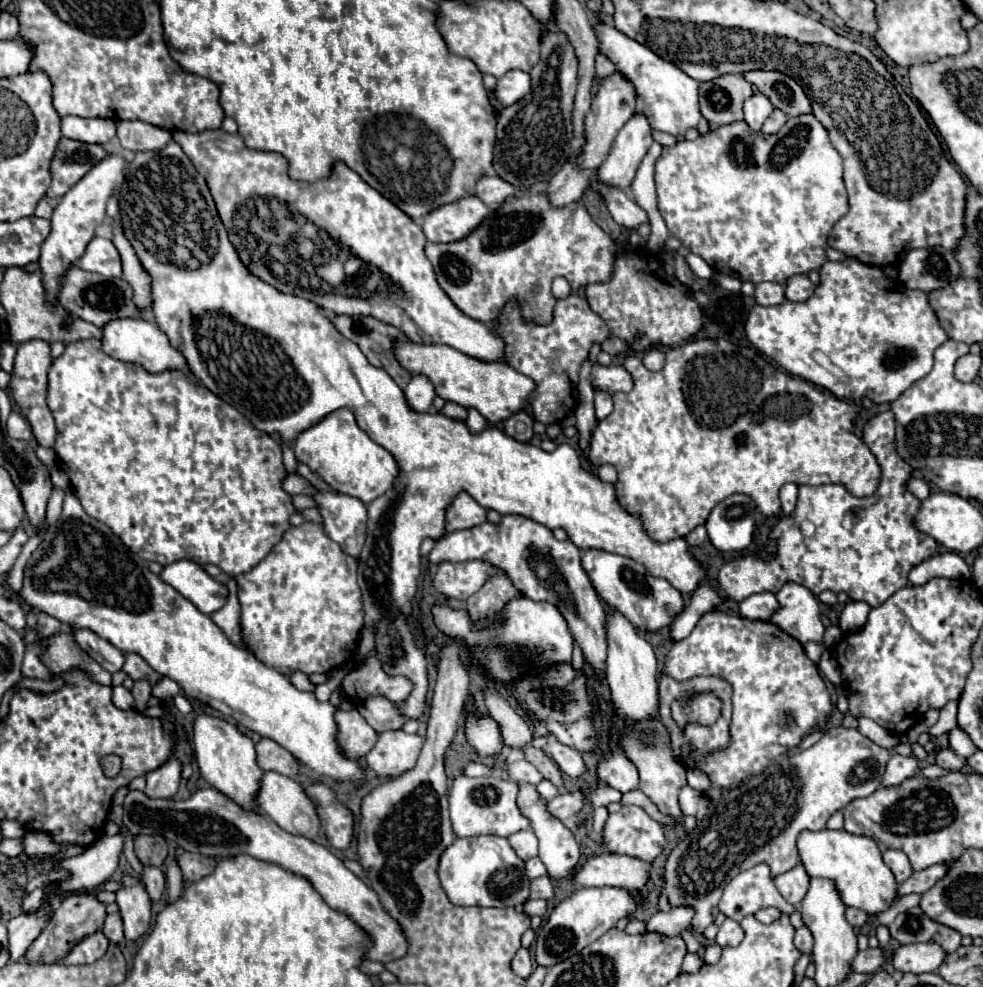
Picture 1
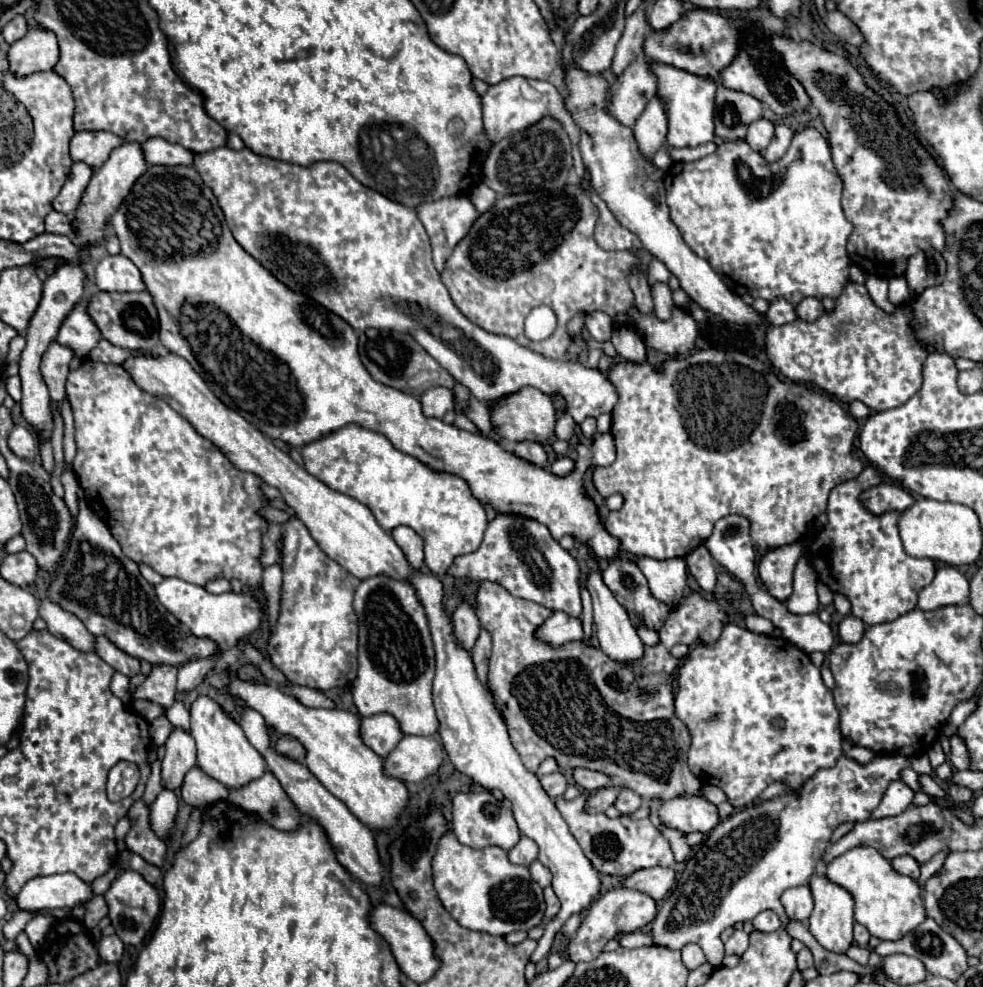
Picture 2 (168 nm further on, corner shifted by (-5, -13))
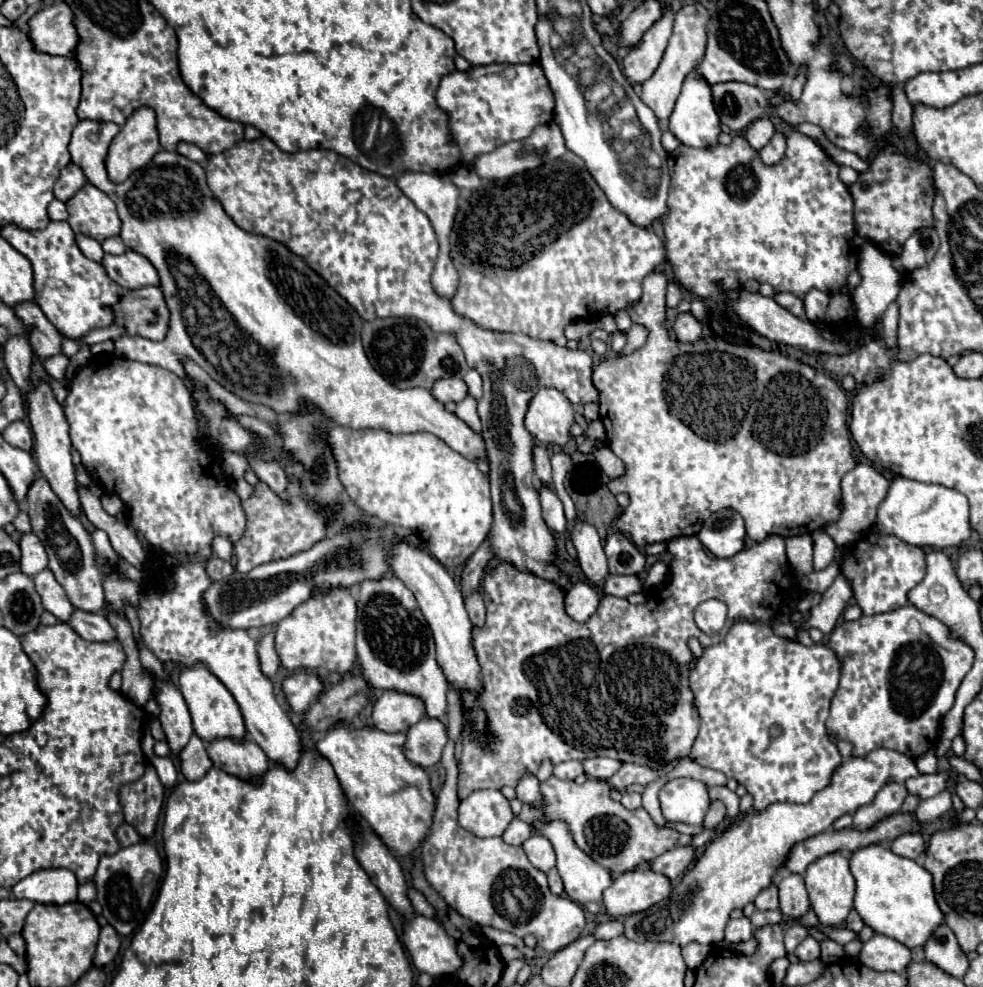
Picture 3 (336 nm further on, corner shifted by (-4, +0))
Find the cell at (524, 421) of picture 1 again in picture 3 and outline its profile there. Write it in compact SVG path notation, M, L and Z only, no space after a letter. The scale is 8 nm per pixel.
M534 445L532 455L534 455L534 473L536 473L538 481L550 485L552 469L550 469L550 455L548 455L548 451L544 447L540 447L540 445Z

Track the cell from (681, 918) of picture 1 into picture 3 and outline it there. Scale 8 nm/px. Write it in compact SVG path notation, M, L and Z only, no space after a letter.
M688 943L682 947L682 957L690 969L696 969L704 961L704 957L708 957L708 953L710 953L710 947L700 943Z

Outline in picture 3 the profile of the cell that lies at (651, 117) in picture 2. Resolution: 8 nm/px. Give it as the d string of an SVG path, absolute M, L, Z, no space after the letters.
M686 5L676 13L674 33L672 33L670 43L664 51L664 57L662 57L658 69L654 71L654 75L648 81L644 81L642 91L640 91L642 103L654 111L656 119L668 119L670 117L674 103L680 95L684 77L692 69L696 69L696 65L702 61L704 49L706 49L706 21L708 21L708 11L702 5Z

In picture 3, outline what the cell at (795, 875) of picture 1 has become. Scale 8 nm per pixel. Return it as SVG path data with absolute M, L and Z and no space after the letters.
M790 873L778 883L780 891L780 911L786 917L802 917L810 911L810 901L804 885L804 877Z

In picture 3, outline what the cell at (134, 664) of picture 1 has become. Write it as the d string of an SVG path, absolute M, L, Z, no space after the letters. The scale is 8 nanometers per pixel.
M76 609L72 613L72 621L68 625L86 641L98 641L98 643L112 643L116 637L116 629L108 623L104 613L88 613L82 609Z

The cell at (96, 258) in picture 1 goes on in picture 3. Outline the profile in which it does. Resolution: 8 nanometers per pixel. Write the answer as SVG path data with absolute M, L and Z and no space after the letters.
M126 249L122 255L106 255L102 265L108 277L124 289L140 289L146 285L158 285L160 281L152 263L132 249Z

